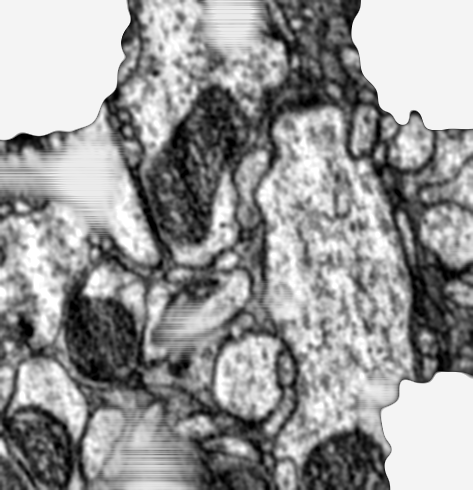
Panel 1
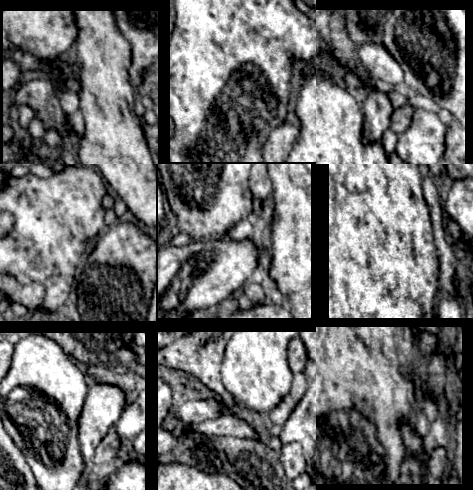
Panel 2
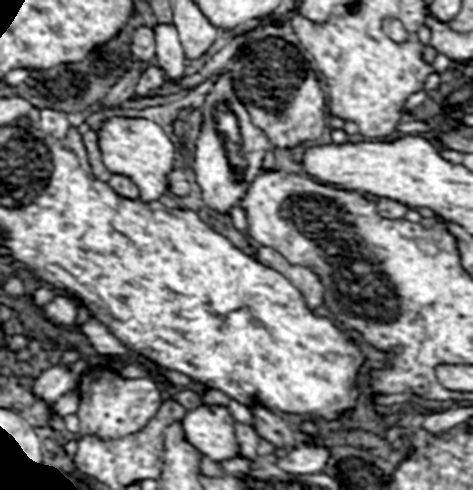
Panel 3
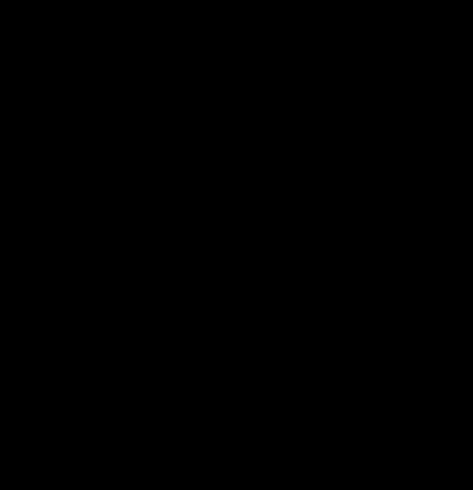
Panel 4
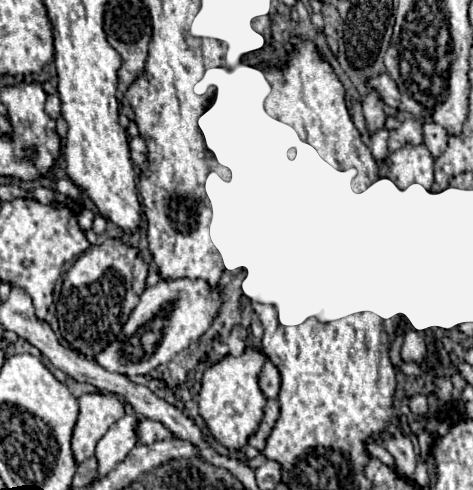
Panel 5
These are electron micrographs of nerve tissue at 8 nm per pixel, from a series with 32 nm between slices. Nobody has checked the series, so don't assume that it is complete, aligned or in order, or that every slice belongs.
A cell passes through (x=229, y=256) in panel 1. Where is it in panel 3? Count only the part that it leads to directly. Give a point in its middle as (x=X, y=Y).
(x=238, y=219)

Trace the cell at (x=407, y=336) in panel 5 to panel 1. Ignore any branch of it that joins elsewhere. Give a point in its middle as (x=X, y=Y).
(x=426, y=342)

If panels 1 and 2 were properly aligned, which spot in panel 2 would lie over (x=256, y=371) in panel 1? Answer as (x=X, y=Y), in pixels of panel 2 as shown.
(x=267, y=354)

